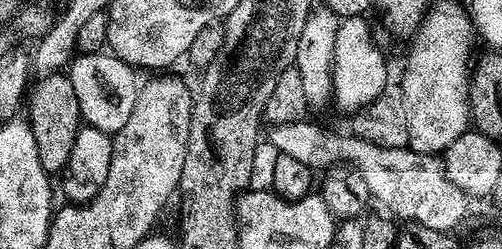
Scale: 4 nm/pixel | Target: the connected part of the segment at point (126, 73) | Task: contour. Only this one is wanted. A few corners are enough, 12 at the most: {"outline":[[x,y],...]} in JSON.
{"outline":[[100,51],[67,75],[86,126],[114,133],[141,86],[136,68]]}

